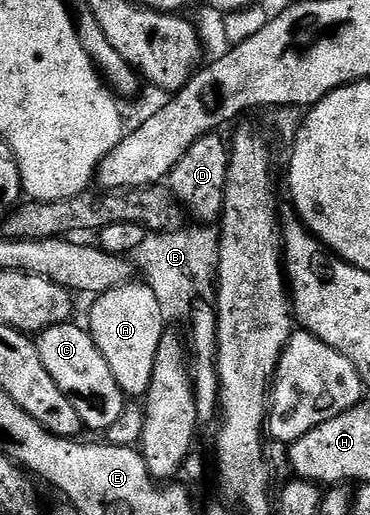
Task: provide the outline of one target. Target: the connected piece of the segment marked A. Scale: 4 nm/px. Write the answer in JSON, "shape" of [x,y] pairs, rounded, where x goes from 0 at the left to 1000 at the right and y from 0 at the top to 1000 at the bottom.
{"shape":[[[357,542],[327,557],[305,557],[305,565],[265,571],[249,584],[257,586],[246,592],[241,645],[257,672],[284,689],[335,767],[354,775],[395,773],[446,645],[446,610],[430,577],[384,544]]]}

